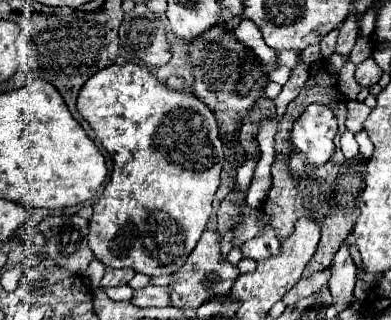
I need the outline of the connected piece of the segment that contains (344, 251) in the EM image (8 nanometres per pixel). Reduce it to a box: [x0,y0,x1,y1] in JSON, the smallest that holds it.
[328,240,356,300]

